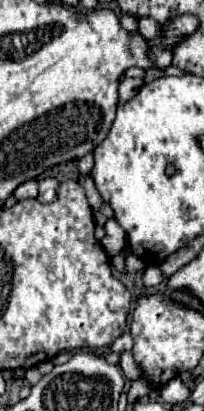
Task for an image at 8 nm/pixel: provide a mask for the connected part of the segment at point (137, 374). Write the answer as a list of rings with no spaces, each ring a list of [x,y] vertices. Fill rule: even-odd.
[[[131,352],[121,354],[121,364],[119,366],[121,366],[125,378],[129,378],[129,380],[139,380],[143,376],[143,370],[137,366],[137,362],[135,362]]]

